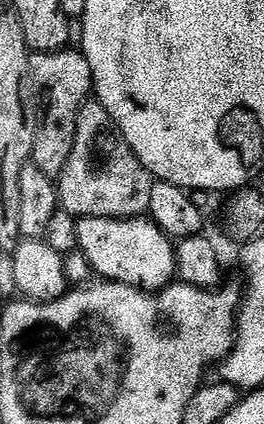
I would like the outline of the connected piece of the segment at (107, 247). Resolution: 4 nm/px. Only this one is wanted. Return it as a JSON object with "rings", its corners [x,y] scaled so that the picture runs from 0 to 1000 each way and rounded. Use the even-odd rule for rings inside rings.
{"rings":[[[542,507],[481,514],[299,512],[288,524],[288,585],[318,594],[345,623],[345,639],[398,660],[451,660],[519,675],[606,675],[667,651],[655,568],[572,514]]]}

